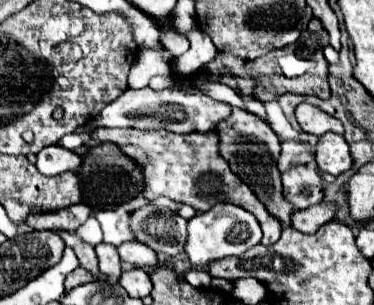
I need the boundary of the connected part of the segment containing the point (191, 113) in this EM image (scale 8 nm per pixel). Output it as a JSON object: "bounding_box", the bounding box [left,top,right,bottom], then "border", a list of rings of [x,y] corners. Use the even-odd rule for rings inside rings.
{"bounding_box":[76,86,232,134],"border":[[[174,86],[165,90],[152,90],[150,87],[143,89],[126,90],[116,102],[110,102],[96,118],[94,124],[88,122],[84,126],[76,128],[76,134],[100,126],[108,128],[140,128],[140,130],[160,130],[166,128],[176,134],[189,134],[191,132],[208,132],[212,130],[220,120],[226,120],[232,114],[229,104],[216,101],[190,86]]]}

